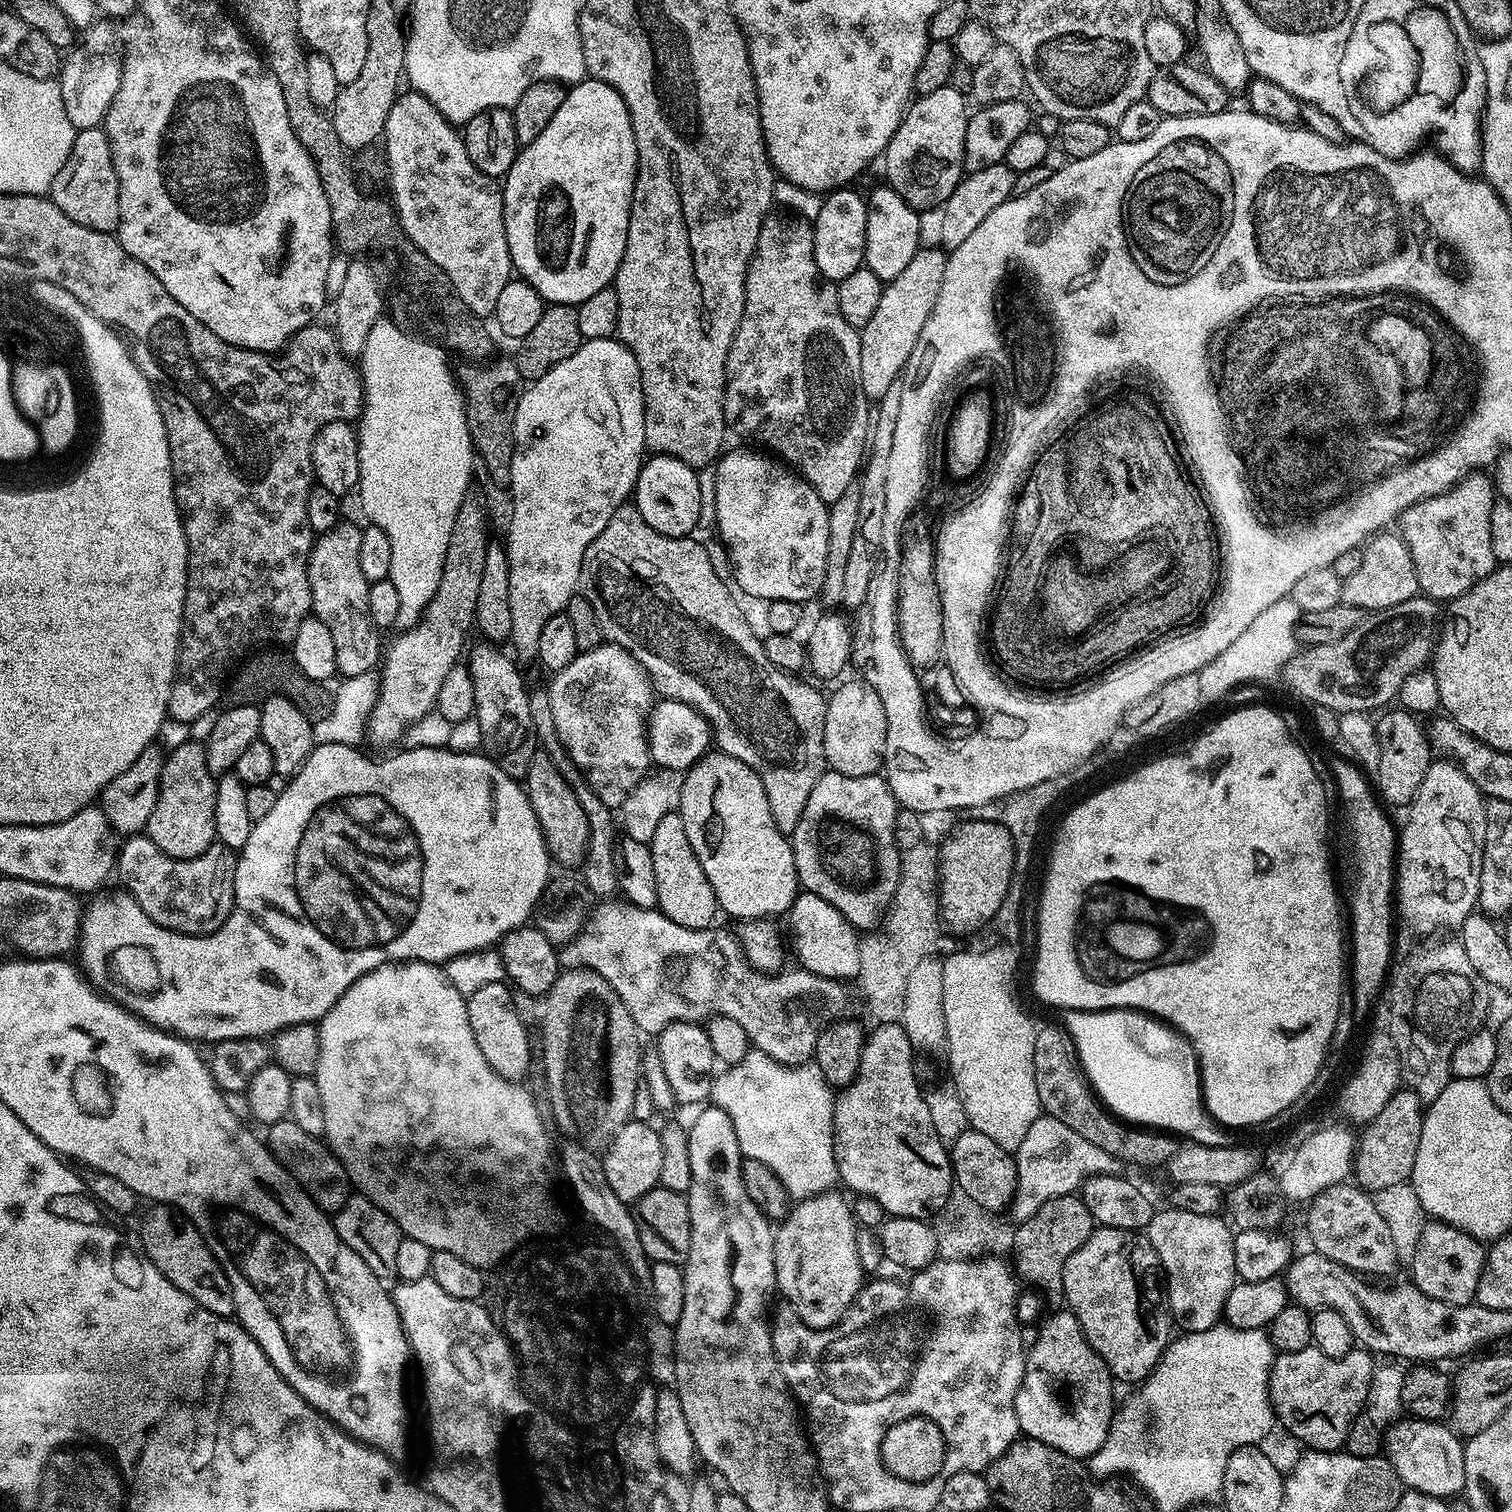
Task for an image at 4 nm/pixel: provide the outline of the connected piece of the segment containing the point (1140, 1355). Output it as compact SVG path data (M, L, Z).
M1097 1227L1090 1238L1086 1238L1086 1242L1082 1242L1082 1246L1074 1250L1070 1258L1066 1258L1062 1282L1067 1311L1076 1315L1090 1346L1100 1355L1102 1362L1106 1362L1113 1377L1133 1386L1147 1380L1160 1363L1173 1335L1172 1328L1174 1329L1160 1259L1154 1246L1150 1246L1147 1235L1130 1230Z

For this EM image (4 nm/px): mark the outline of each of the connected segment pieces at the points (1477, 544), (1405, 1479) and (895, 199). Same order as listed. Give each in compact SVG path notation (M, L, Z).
M1470 474L1455 487L1428 500L1419 500L1404 511L1398 521L1410 556L1414 558L1414 570L1418 574L1420 592L1437 602L1451 602L1471 588L1482 578L1496 571L1498 561L1490 547L1490 510L1494 503L1494 484L1484 474Z
M1415 1418L1397 1419L1386 1432L1386 1459L1392 1463L1398 1478L1405 1489L1421 1492L1427 1496L1460 1496L1466 1482L1466 1458L1464 1457L1465 1441L1452 1431L1447 1423L1435 1420L1417 1420Z
M881 186L867 197L868 221L866 222L866 250L864 264L882 281L893 280L906 270L910 258L922 246L920 240L920 216L917 209L912 208L894 189Z

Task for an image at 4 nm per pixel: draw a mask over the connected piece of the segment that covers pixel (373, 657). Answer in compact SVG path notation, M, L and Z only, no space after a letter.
M359 523L336 524L334 530L321 532L315 537L312 553L308 556L312 612L326 622L334 638L336 671L344 678L372 672L382 660L381 633L370 618L369 583L358 562L362 547L360 529Z

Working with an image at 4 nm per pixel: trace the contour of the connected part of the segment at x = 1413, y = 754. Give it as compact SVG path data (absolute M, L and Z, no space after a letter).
M1392 710L1381 711L1380 720L1375 721L1381 757L1378 759L1374 784L1385 801L1388 799L1392 804L1407 806L1418 794L1418 786L1422 786L1422 778L1426 778L1426 770L1432 765L1434 753L1428 745L1428 736L1423 726L1419 724L1421 721L1413 713L1405 710L1388 711Z

